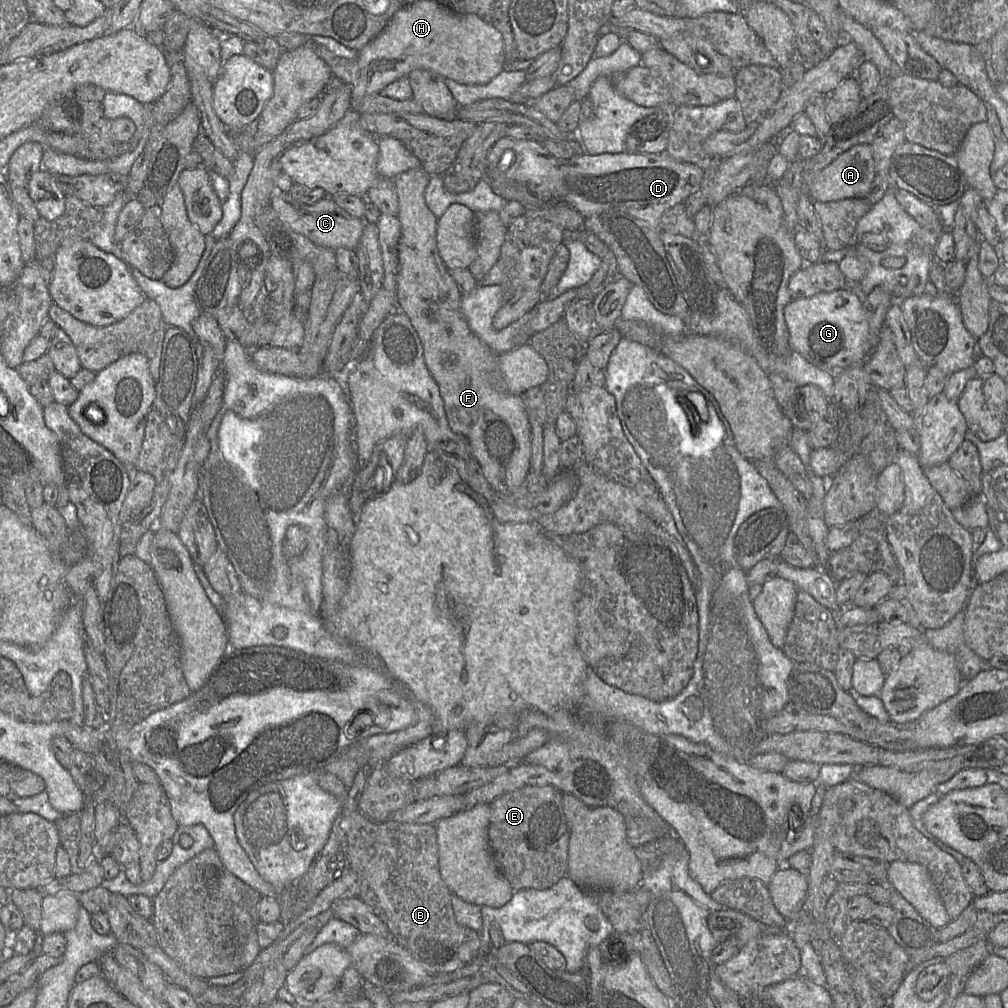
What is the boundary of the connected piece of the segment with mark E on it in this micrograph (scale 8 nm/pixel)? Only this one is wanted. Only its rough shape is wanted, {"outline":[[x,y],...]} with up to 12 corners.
{"outline":[[527,786],[490,809],[491,856],[514,891],[568,875],[561,792]]}

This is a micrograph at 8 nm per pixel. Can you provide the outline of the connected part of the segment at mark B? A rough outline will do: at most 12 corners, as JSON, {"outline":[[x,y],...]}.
{"outline":[[332,773],[359,898],[429,973],[482,954],[436,825],[375,823]]}

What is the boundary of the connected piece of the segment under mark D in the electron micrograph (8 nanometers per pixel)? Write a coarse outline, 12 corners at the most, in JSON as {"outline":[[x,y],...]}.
{"outline":[[509,136],[483,180],[583,217],[618,209],[663,230],[704,166],[662,153],[568,159]]}

